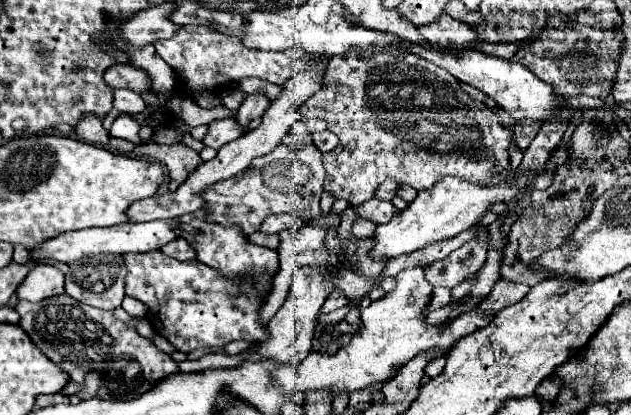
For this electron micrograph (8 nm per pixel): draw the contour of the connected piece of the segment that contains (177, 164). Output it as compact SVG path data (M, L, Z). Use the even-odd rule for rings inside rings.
M146 143L134 147L134 153L138 153L138 157L150 157L168 167L170 191L176 191L188 179L188 175L202 163L198 151L186 147L184 143L176 143L176 145Z

